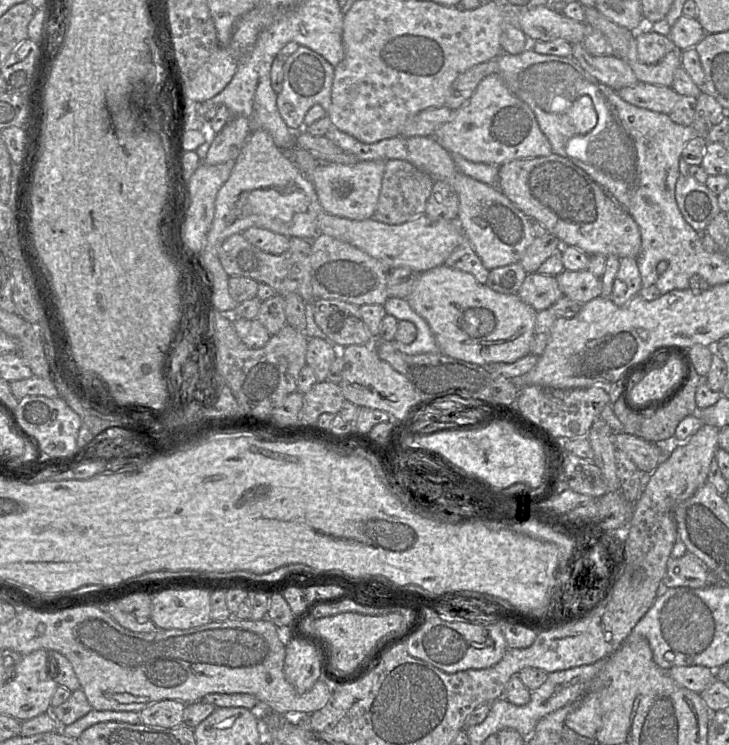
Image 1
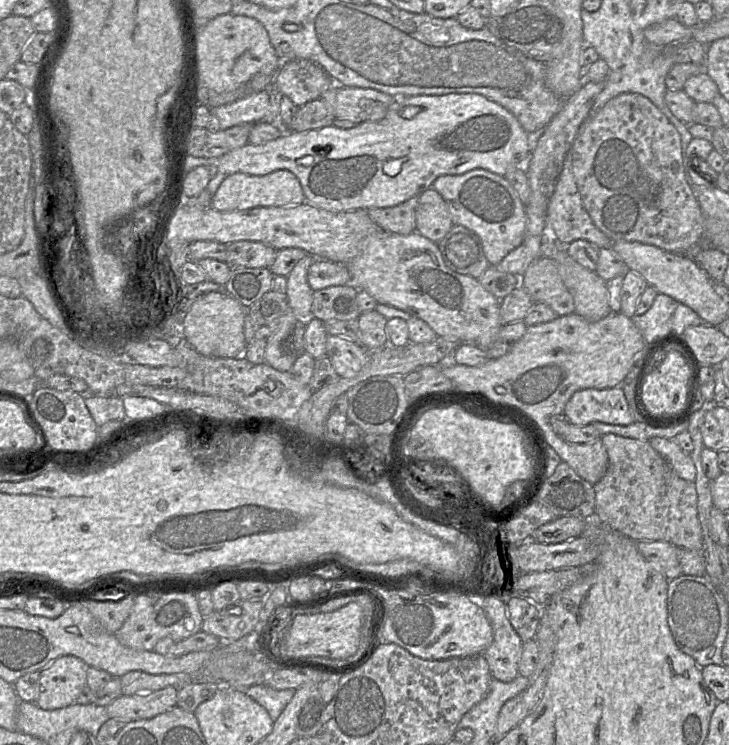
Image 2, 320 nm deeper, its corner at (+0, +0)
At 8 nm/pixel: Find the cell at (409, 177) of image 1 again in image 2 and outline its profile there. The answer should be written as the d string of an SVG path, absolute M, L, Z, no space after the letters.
M413 197L397 206L387 208L370 208L367 211L378 228L400 235L415 231L415 211L418 197Z

